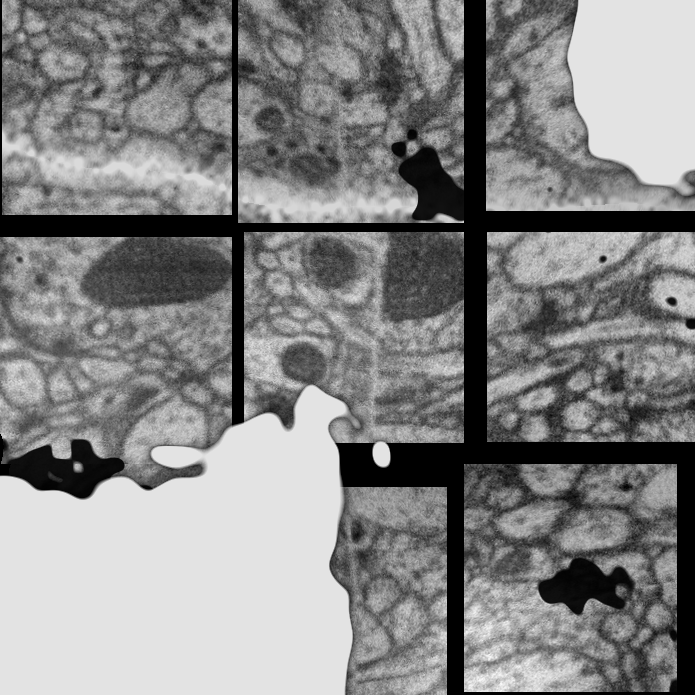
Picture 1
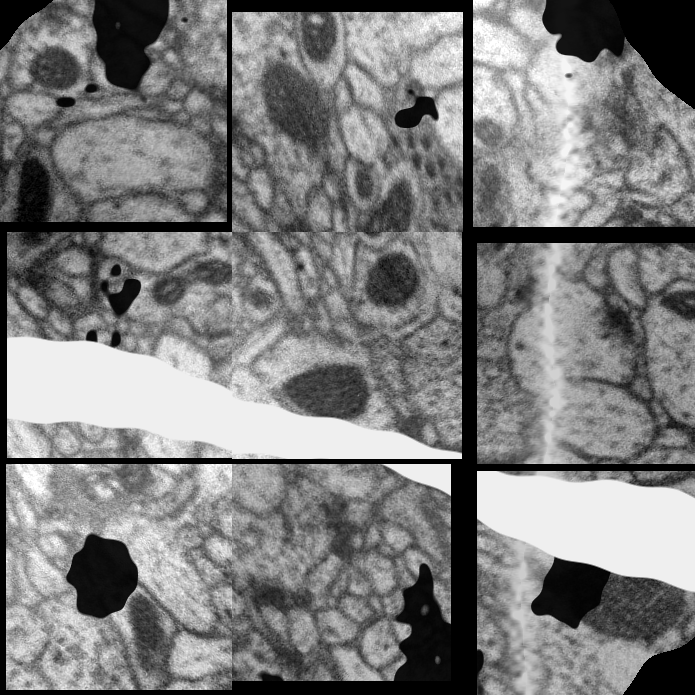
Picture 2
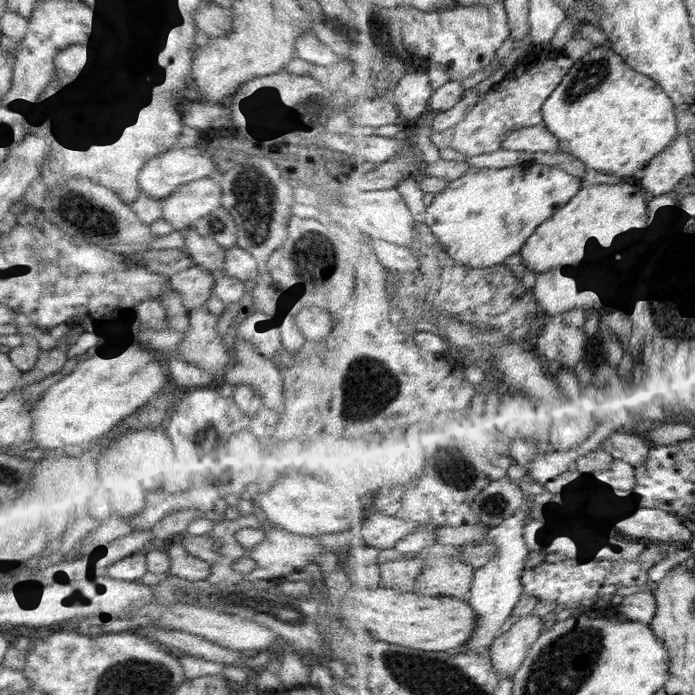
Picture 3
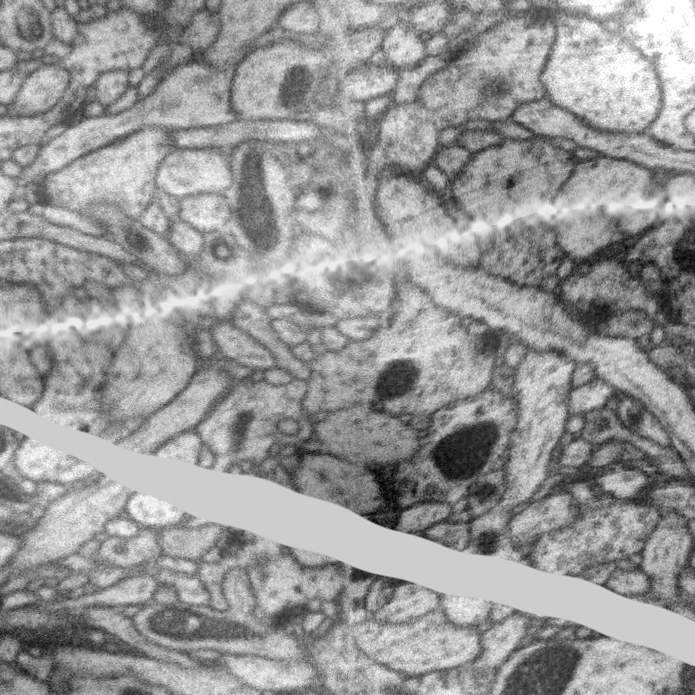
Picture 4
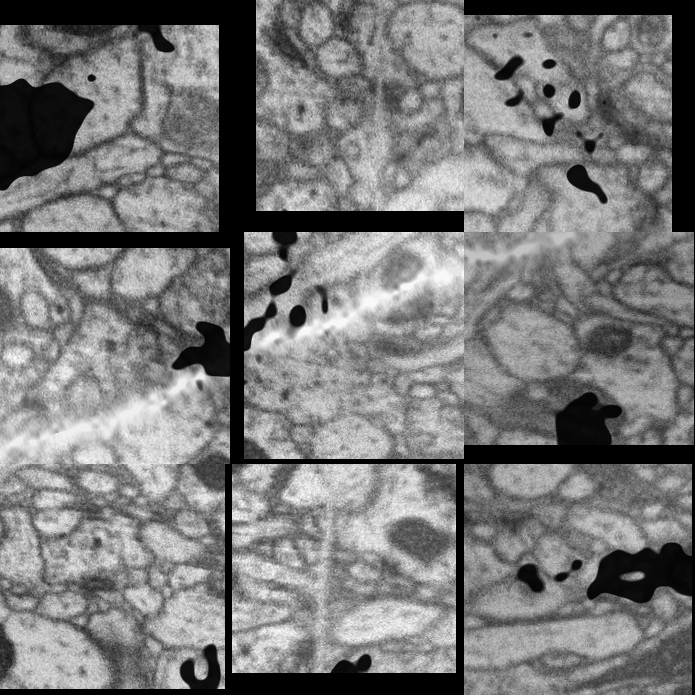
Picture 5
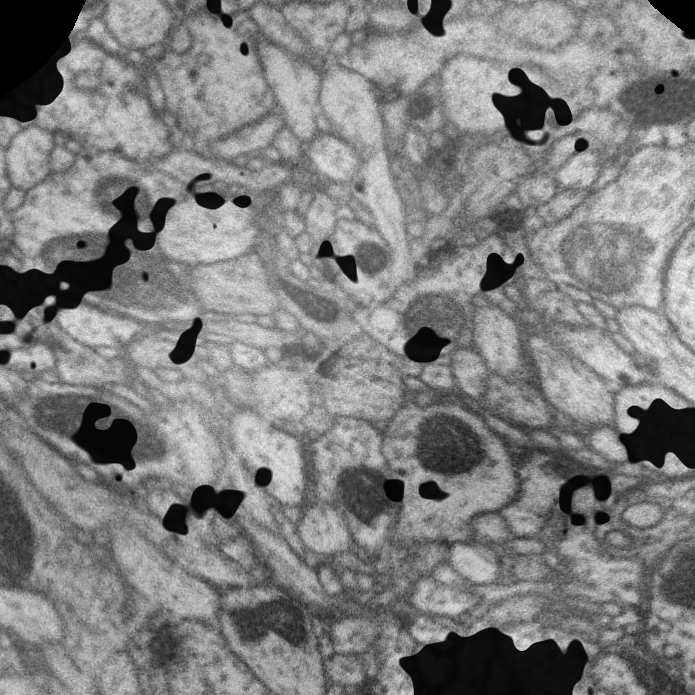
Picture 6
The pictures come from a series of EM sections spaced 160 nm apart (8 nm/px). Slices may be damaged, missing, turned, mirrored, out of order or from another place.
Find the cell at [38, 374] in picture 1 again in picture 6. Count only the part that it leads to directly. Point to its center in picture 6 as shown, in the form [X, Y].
[26, 156]

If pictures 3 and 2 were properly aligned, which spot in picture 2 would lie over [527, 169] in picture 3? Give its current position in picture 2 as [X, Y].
[617, 325]

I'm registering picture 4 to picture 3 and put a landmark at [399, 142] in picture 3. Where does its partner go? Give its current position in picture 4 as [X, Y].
[389, 113]

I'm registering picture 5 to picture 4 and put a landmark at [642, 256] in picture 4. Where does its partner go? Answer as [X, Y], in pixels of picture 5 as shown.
[68, 326]

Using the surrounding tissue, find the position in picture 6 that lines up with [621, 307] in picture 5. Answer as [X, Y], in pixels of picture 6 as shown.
[130, 155]

